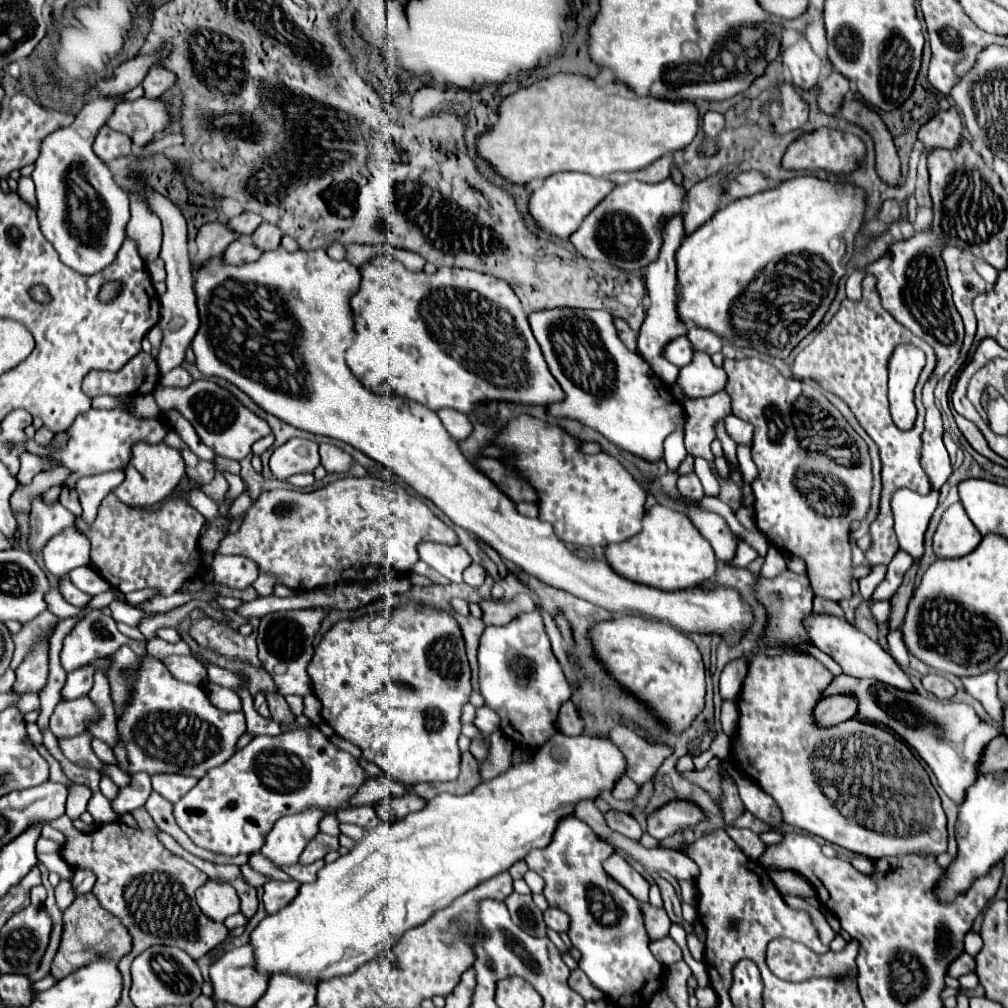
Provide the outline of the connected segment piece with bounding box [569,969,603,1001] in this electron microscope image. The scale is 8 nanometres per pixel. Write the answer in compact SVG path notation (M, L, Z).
M573 969L569 975L569 987L573 991L577 991L585 1001L599 1001L603 997L603 993L599 993L597 987L591 985L591 981L587 979L587 975L581 969Z

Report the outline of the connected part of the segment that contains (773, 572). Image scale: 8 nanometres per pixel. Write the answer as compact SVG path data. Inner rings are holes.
M769 547L769 553L767 553L765 563L761 567L761 575L763 577L777 577L779 573L785 573L785 571L787 571L787 563L785 563L783 555L775 547Z

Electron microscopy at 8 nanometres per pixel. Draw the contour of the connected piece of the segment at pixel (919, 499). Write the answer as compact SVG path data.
M897 489L891 497L891 511L899 547L919 559L924 552L924 534L938 506L939 492L919 495L911 489Z

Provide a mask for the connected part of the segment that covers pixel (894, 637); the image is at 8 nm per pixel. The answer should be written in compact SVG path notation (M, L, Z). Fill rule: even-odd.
M893 631L887 637L887 641L889 641L889 653L891 653L891 657L899 663L901 669L907 669L909 667L909 653L907 653L907 647L905 647L905 643L901 639L901 631Z

